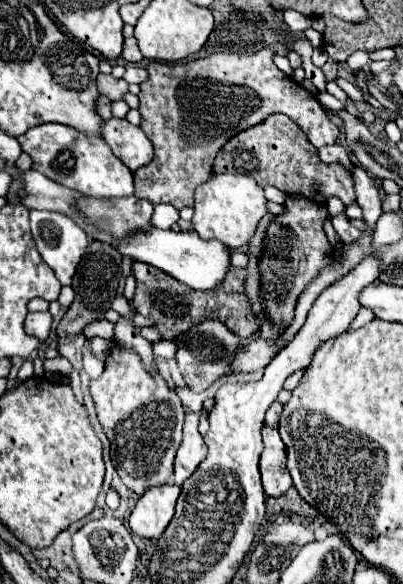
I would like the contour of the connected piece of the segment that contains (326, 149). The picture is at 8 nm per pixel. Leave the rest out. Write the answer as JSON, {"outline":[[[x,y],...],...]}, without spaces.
{"outline":[[[340,144],[322,146],[318,152],[320,152],[320,158],[322,158],[326,164],[336,162],[336,164],[342,164],[348,172],[354,170],[354,166],[352,166],[352,162],[350,162],[350,156],[348,156],[348,150],[346,150],[344,146],[340,146]]]}

